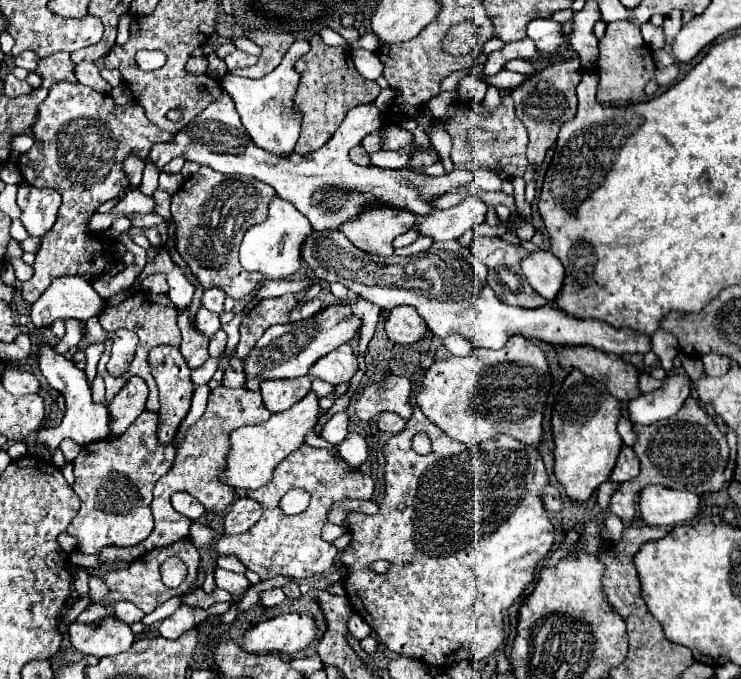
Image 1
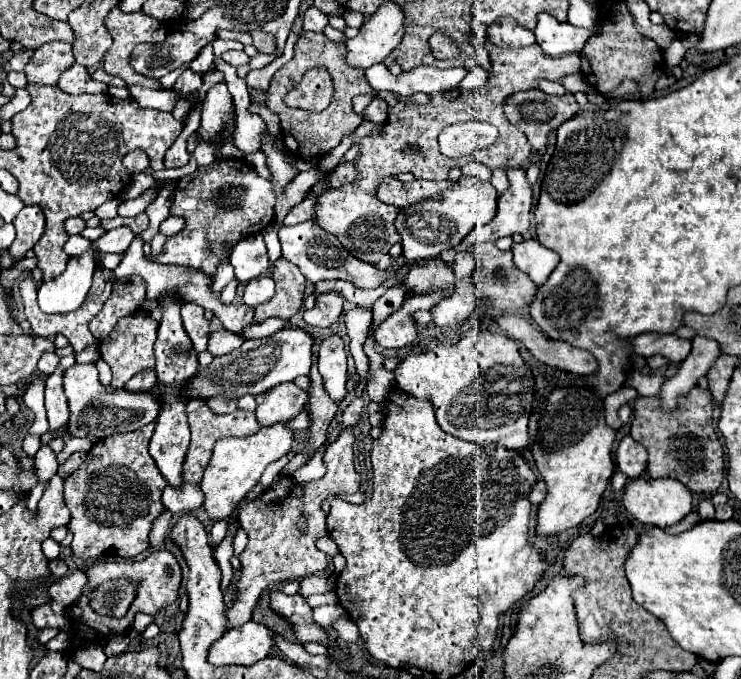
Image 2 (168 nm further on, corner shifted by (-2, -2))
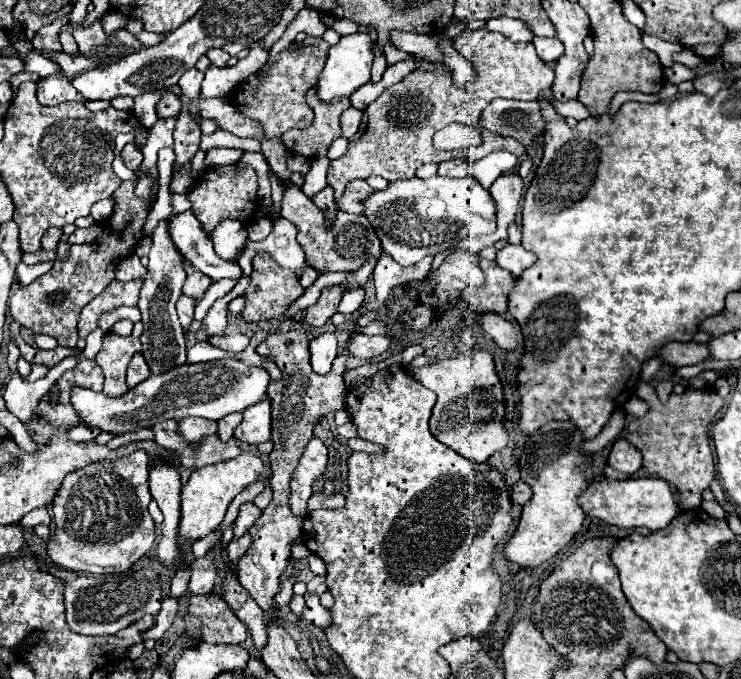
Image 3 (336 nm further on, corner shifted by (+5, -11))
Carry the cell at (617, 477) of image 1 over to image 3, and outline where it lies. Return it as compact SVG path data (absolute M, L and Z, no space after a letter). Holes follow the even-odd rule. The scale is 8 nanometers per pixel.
M618 438L610 450L608 464L620 472L636 474L642 468L642 454L634 444L624 438Z

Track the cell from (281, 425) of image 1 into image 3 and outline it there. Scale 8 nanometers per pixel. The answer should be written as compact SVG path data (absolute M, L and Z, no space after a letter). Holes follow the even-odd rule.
M256 450L242 452L238 458L216 462L216 464L194 470L190 480L182 486L182 494L180 494L180 538L200 540L208 536L210 532L214 532L224 520L224 514L230 502L248 484L252 484L262 470L264 470L264 462Z

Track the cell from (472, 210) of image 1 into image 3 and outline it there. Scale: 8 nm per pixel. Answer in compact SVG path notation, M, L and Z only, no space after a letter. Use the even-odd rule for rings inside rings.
M476 176L466 178L410 178L390 182L386 190L376 190L364 200L362 212L376 230L382 250L398 264L412 266L424 256L436 256L456 246L468 234L492 234L496 230L496 206L488 190L480 186Z

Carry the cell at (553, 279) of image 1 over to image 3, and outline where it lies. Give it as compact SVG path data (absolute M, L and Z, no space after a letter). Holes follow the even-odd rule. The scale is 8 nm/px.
M506 244L502 250L498 250L498 258L496 258L498 266L508 270L510 274L514 274L516 278L536 262L536 256L528 250L524 250L522 246L514 246L514 244Z

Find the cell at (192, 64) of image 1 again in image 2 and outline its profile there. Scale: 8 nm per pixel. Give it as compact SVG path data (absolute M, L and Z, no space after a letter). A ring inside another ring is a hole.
M185 69L181 73L181 77L175 81L173 89L177 89L181 95L189 95L189 93L199 91L201 85L203 85L203 73L195 73L191 69Z

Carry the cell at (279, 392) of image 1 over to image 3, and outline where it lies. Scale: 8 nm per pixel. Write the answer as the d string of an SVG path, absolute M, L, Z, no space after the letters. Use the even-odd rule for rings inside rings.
M260 400L258 404L252 404L252 408L246 408L242 422L234 428L234 438L240 442L258 446L266 440L270 440L270 428L272 428L272 416L270 416L270 400Z

